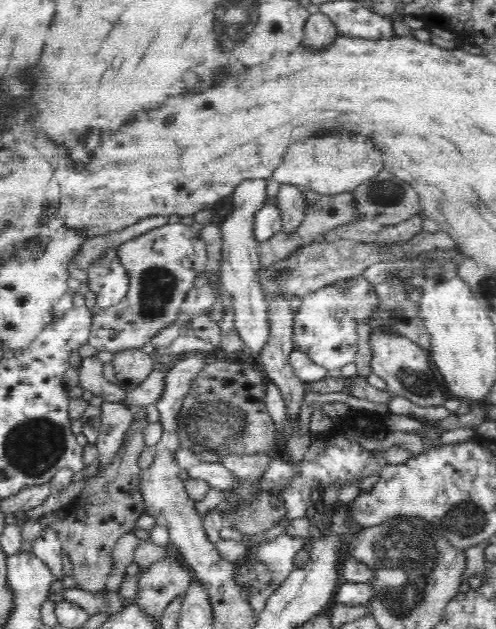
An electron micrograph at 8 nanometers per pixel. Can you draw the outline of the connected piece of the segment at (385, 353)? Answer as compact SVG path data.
M374 327L368 335L372 351L372 372L384 379L387 391L392 395L404 396L420 407L443 405L446 401L439 390L428 364L428 355L419 343L391 328Z

